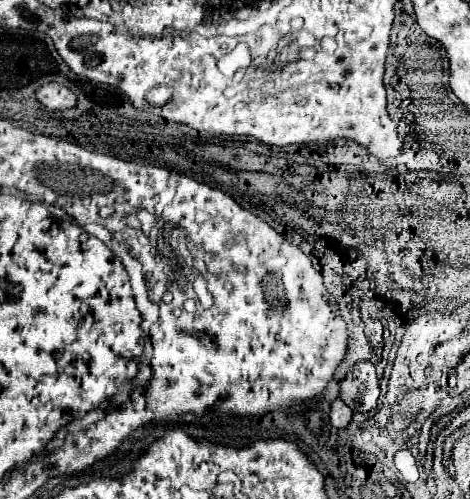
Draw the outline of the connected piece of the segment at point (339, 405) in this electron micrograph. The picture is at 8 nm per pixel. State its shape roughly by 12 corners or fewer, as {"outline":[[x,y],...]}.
{"outline":[[340,399],[332,403],[330,423],[346,429],[352,411]]}

